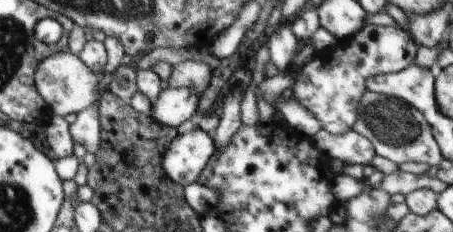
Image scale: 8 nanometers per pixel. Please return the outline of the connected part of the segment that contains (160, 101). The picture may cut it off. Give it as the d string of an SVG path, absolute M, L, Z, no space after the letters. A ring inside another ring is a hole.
M164 86L152 104L151 117L161 125L177 129L182 122L196 117L200 96L186 87Z

